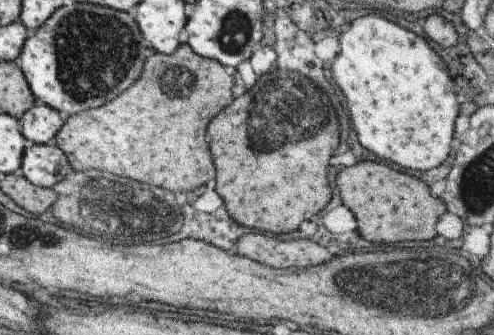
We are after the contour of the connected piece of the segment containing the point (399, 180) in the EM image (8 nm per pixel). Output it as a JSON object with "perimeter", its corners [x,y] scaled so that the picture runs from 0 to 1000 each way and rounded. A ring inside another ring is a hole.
{"perimeter":[[[729,481],[717,499],[688,510],[684,558],[696,612],[725,648],[729,701],[757,725],[879,713],[883,666],[905,633],[903,603],[874,588],[858,540],[769,481]]]}

